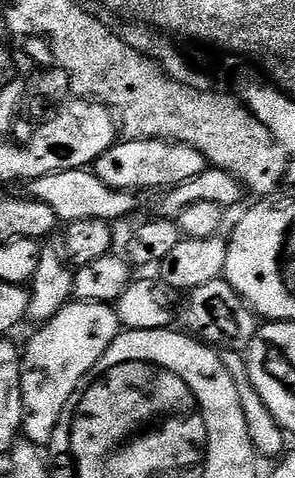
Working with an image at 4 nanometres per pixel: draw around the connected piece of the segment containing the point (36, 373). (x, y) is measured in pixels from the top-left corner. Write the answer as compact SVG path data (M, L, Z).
M70 301L49 323L43 324L32 335L22 351L20 360L20 392L24 410L23 438L44 449L58 429L58 421L74 397L74 389L98 365L100 358L120 336L122 326L117 308L111 303L81 303Z

